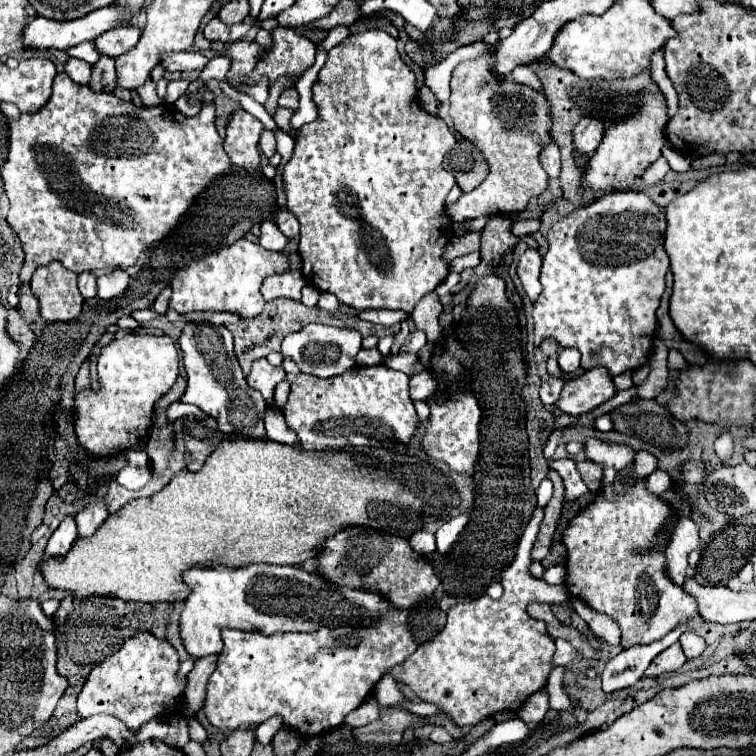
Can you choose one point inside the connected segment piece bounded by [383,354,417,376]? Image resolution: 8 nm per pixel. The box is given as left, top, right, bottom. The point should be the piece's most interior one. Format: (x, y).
(405, 362)

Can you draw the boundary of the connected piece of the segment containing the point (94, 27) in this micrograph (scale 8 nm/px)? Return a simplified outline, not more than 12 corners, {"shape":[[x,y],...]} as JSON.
{"shape":[[115,4],[59,22],[37,16],[23,28],[25,50],[67,50],[133,16]]}

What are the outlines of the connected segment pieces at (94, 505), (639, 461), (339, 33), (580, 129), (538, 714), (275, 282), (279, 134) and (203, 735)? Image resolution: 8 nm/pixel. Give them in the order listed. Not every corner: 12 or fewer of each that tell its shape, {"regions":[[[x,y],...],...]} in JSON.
{"regions":[[[95,498],[77,512],[81,536],[91,536],[109,516],[107,502]],[[647,450],[635,452],[637,478],[657,470],[659,458]],[[346,26],[328,31],[326,39],[316,45],[317,50],[329,51],[350,34]],[[583,116],[573,128],[575,152],[591,158],[605,120]],[[535,692],[519,716],[538,724],[549,710],[547,692]],[[299,270],[267,276],[261,284],[265,300],[279,296],[299,300]],[[274,131],[276,150],[282,155],[277,171],[290,160],[295,141],[282,131]],[[187,716],[189,738],[203,744],[207,732],[195,716]]]}

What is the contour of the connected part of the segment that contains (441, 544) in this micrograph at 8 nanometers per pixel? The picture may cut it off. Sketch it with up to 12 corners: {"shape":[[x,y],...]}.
{"shape":[[469,512],[451,518],[435,532],[437,552],[449,552],[469,520]]}

